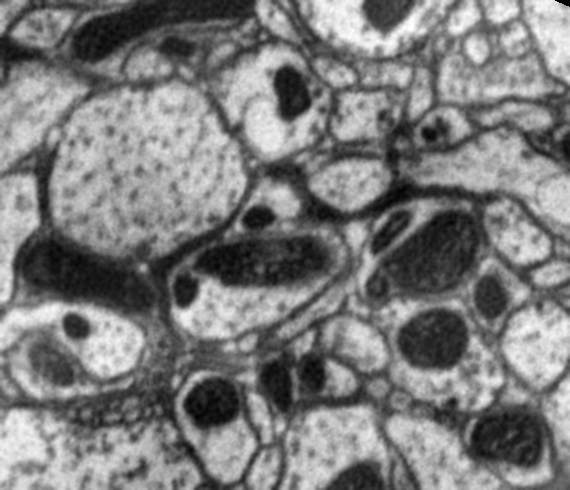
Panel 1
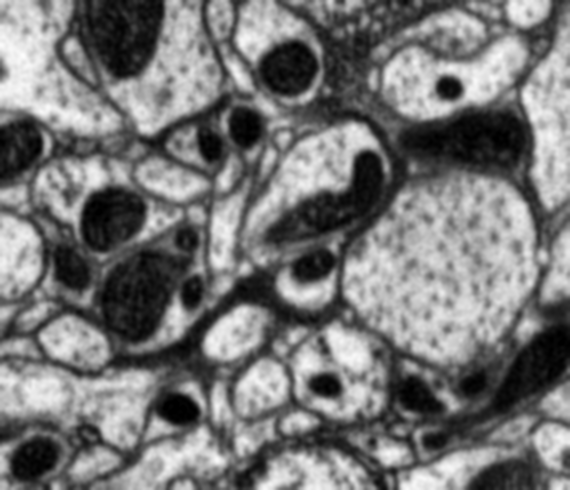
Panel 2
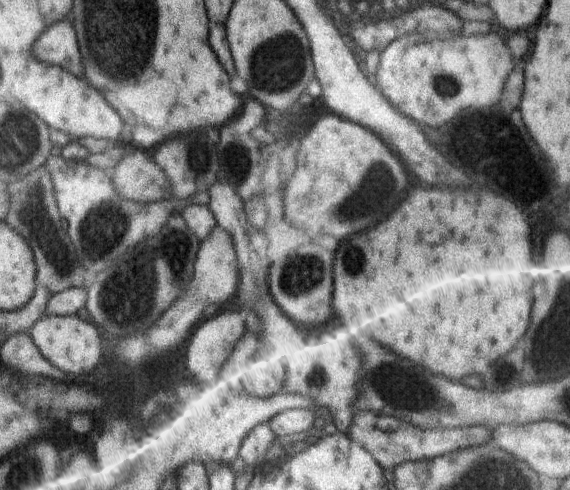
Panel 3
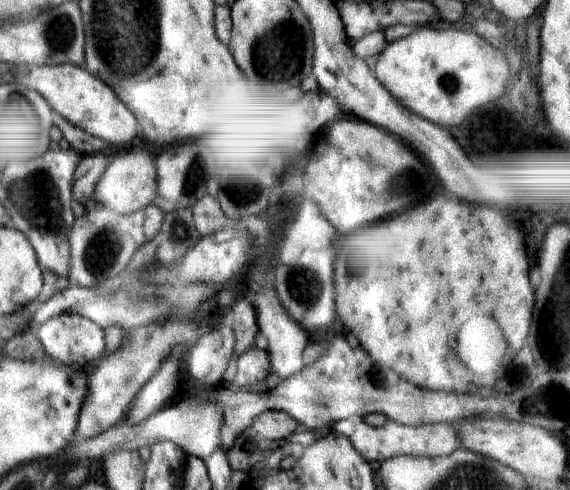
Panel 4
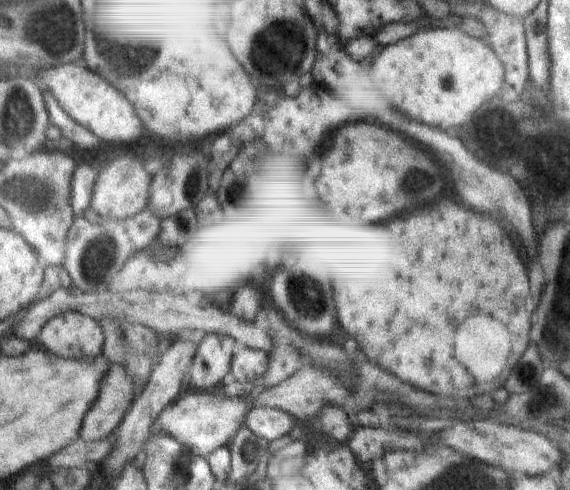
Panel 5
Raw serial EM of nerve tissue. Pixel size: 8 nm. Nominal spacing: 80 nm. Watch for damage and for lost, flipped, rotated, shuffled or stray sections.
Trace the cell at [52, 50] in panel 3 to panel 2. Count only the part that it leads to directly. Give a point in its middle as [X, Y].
[73, 49]

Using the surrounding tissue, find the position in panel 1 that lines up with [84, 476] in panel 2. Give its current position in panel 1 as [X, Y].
[559, 108]

